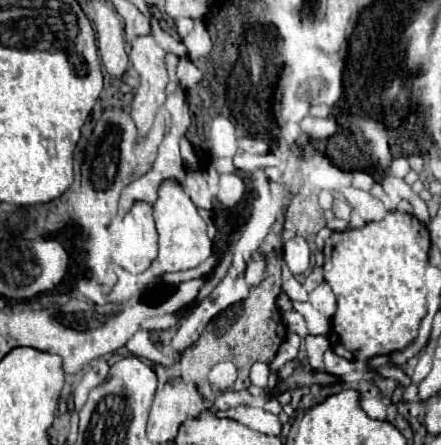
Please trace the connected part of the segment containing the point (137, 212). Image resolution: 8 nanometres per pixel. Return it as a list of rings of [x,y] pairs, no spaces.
[[[137,201],[125,213],[119,239],[113,249],[113,261],[129,273],[145,271],[157,257],[157,231],[149,203]]]

